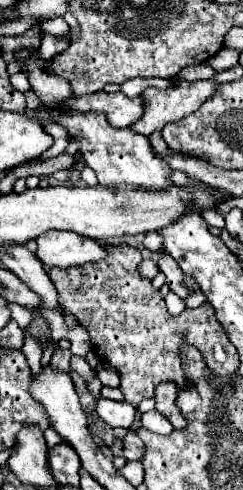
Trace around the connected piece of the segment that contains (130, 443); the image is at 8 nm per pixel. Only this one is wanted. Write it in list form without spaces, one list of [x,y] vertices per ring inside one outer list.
[[[129,429],[127,435],[123,437],[123,455],[125,455],[125,459],[127,461],[141,459],[143,457],[143,451],[145,451],[143,441],[139,439],[139,435],[133,429]]]

